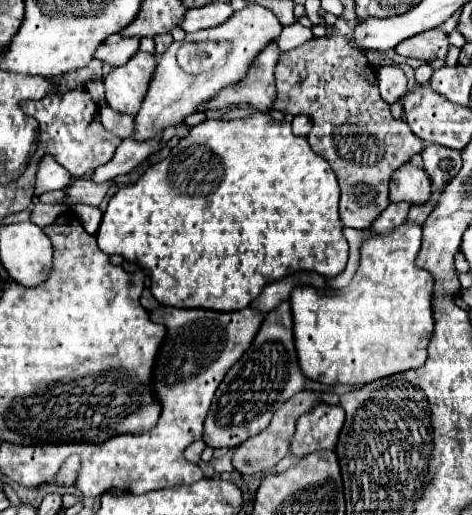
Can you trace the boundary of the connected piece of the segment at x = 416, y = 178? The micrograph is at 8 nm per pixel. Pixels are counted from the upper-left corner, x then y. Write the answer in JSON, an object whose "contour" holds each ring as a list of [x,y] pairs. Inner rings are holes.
{"contour":[[[405,162],[389,182],[389,200],[407,200],[411,204],[425,204],[433,192],[427,172],[411,162]]]}

